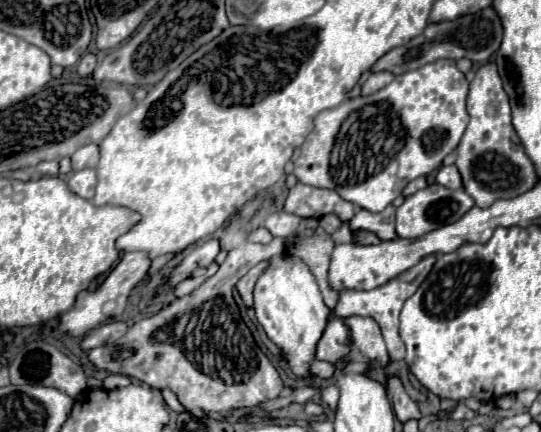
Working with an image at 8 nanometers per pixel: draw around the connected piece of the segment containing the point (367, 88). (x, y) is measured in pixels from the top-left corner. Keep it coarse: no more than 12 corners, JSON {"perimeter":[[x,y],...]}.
{"perimeter":[[372,72],[362,94],[372,94],[394,80],[392,72]]}

